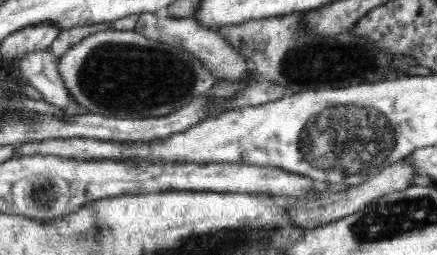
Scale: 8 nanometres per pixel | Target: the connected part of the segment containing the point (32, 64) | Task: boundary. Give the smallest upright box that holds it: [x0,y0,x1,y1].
[18,48,74,108]

